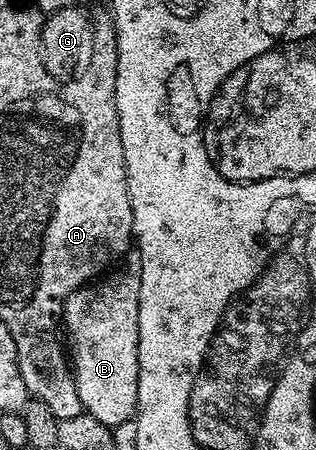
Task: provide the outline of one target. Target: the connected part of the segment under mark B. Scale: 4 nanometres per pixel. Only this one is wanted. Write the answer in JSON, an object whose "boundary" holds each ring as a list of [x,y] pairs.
{"boundary":[[[131,250],[127,252],[122,266],[123,268],[115,276],[107,275],[97,282],[87,284],[85,288],[77,288],[67,298],[65,304],[62,305],[62,315],[60,317],[64,328],[66,324],[67,341],[65,340],[65,343],[68,345],[68,359],[72,365],[76,390],[80,394],[80,402],[82,403],[85,415],[96,418],[96,422],[107,424],[112,430],[117,424],[122,424],[125,420],[131,419],[138,411],[138,327],[140,326],[140,254],[138,251]]]}

